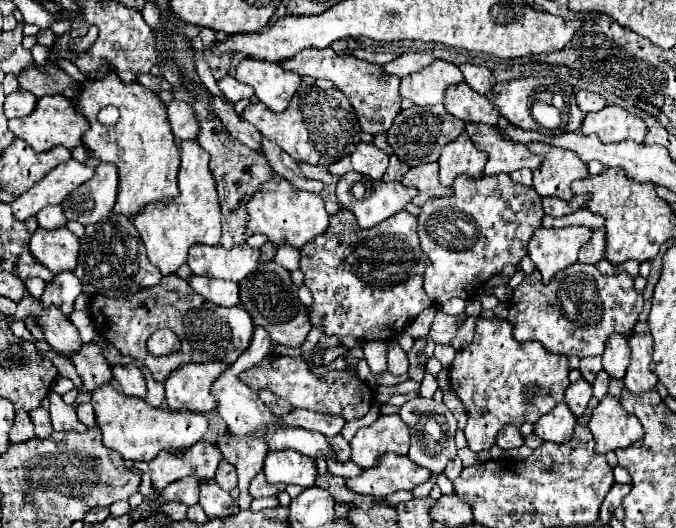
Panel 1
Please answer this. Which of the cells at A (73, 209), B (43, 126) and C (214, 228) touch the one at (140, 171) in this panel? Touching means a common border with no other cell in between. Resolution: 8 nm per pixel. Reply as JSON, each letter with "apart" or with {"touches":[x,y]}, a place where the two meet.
{"A":{"touches":[118,181]},"B":{"touches":[84,117]},"C":{"touches":[177,186]}}

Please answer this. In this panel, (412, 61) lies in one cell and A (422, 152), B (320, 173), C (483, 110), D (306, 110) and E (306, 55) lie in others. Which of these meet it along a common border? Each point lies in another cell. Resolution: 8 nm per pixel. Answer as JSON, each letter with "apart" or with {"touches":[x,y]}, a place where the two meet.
{"A":"apart","B":"apart","C":"apart","D":"apart","E":{"touches":[390,74]}}

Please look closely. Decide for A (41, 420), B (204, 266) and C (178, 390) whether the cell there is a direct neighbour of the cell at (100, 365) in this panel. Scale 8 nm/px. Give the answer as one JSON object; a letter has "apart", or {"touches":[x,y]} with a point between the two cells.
{"A":"apart","B":"apart","C":"apart"}

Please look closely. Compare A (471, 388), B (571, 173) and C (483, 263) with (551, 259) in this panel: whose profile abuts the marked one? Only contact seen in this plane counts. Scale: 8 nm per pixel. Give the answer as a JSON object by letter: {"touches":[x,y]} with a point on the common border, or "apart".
{"A":"apart","B":"apart","C":{"touches":[530,238]}}

